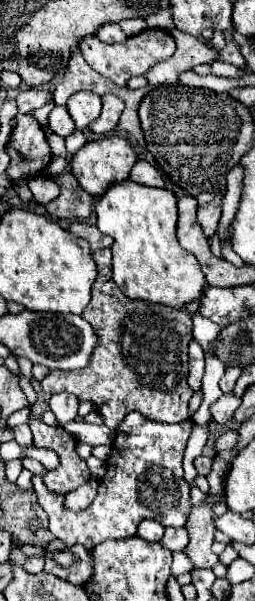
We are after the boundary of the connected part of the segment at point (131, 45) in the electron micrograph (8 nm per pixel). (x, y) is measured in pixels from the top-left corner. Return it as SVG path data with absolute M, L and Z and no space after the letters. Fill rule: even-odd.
M145 30L137 36L129 36L125 42L121 44L105 44L97 38L97 34L91 34L87 38L81 38L81 44L79 44L79 50L81 54L85 56L87 64L97 70L99 74L103 74L105 78L113 80L117 86L125 86L129 78L133 76L141 76L145 74L155 62L161 62L169 56L173 56L175 52L175 42L171 38L169 32L165 30Z

